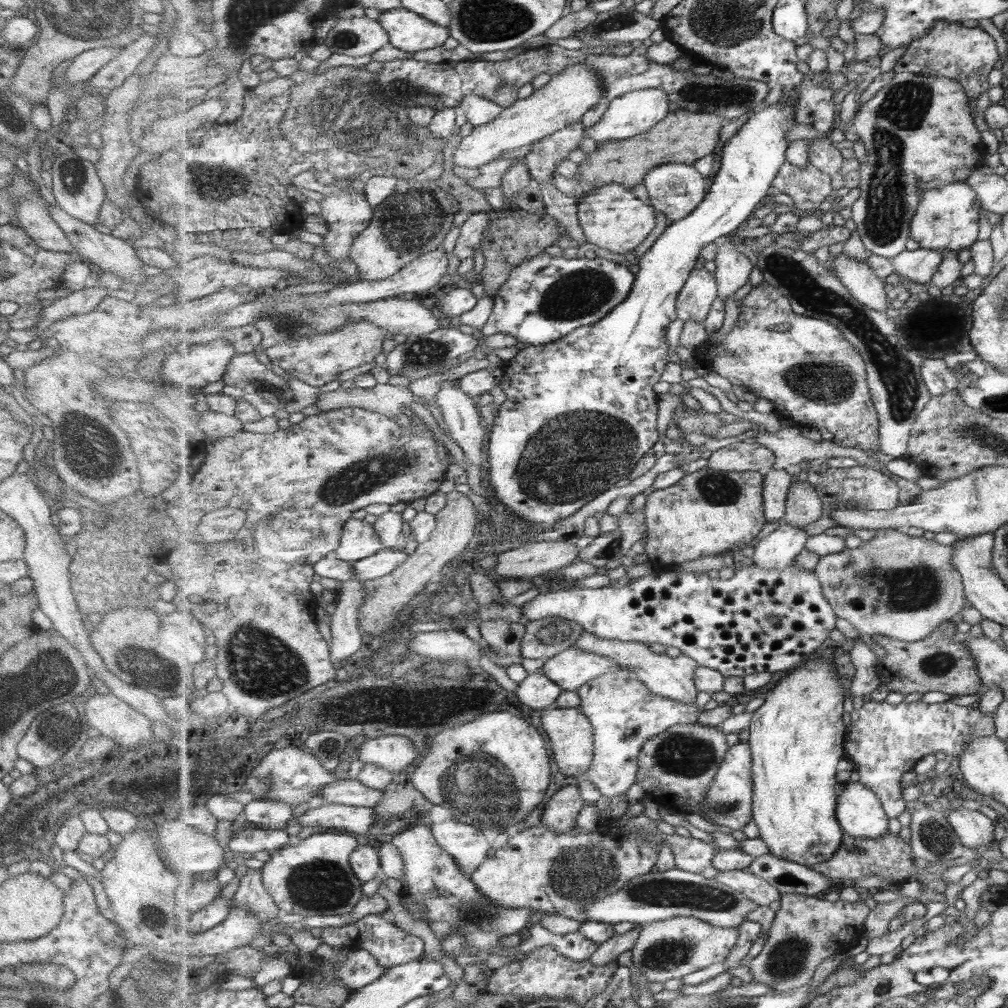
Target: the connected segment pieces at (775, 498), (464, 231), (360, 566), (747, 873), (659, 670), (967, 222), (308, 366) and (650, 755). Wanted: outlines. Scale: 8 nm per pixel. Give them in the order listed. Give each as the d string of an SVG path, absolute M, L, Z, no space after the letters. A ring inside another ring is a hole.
M775 467L764 475L764 509L767 525L784 520L788 494L793 485L793 475L785 469Z
M473 213L460 227L460 235L454 247L453 254L460 261L471 258L475 250L482 246L484 232L490 223L489 213Z
M384 549L377 555L369 556L353 564L357 579L361 583L393 573L401 564L409 560L409 554L402 550Z
M748 868L737 871L721 871L716 879L733 890L743 893L748 899L754 900L758 905L769 906L775 900L781 900L782 892L770 882L755 876Z
M583 630L574 645L585 653L597 653L603 657L609 657L617 665L626 666L635 676L641 679L655 694L669 697L673 700L683 701L684 703L695 703L697 700L696 687L696 668L699 663L695 659L680 654L676 658L657 654L653 652L649 645L639 642L621 642L621 640L604 639L595 633Z
M967 181L926 190L912 218L911 237L920 248L937 252L970 248L979 240L979 212L982 207L980 196Z
M363 320L340 328L313 336L306 336L295 342L276 344L266 349L265 353L272 363L276 363L289 375L319 388L333 380L339 380L339 374L351 368L359 368L375 362L375 358L383 352L386 330L379 328L369 320Z
M677 724L648 740L642 748L637 783L654 797L670 796L682 813L698 813L728 754L727 733L720 727Z

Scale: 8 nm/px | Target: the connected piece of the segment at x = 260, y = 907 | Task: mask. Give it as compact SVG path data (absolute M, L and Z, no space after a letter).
M262 869L247 870L232 900L236 907L249 909L265 922L282 914L273 895L265 888Z

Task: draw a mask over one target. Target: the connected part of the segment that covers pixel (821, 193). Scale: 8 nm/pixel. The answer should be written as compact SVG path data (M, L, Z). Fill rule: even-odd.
M787 162L777 176L773 187L791 197L795 210L815 210L825 200L831 201L837 196L847 196L851 188L833 189L831 176L808 162L804 168L797 168Z

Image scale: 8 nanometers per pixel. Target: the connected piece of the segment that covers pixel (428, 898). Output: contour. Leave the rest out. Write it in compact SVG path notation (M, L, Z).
M428 821L395 835L391 842L401 851L406 862L403 890L414 901L426 906L428 914L424 916L425 922L441 940L455 931L468 940L468 950L462 954L460 961L471 960L470 949L477 948L480 954L488 955L487 950L500 946L499 940L503 936L522 936L528 931L527 923L534 910L505 908L484 896L472 879L464 875L461 865L437 842Z

